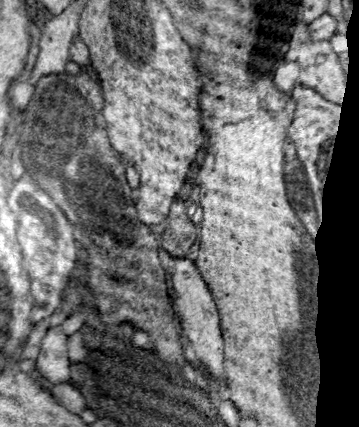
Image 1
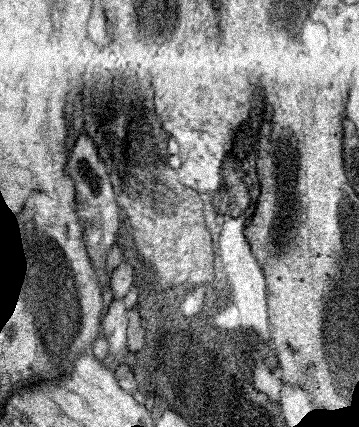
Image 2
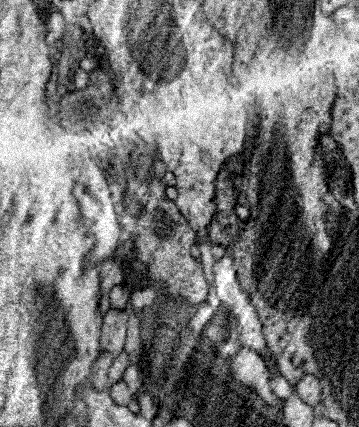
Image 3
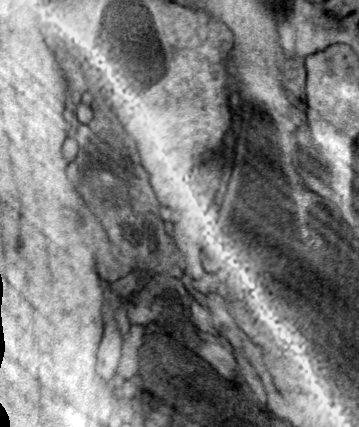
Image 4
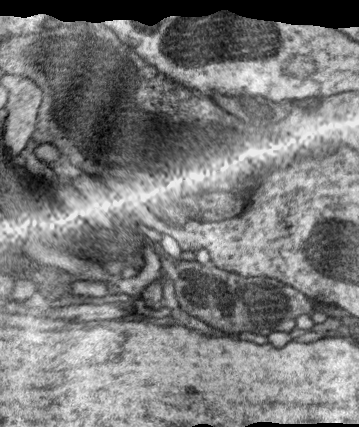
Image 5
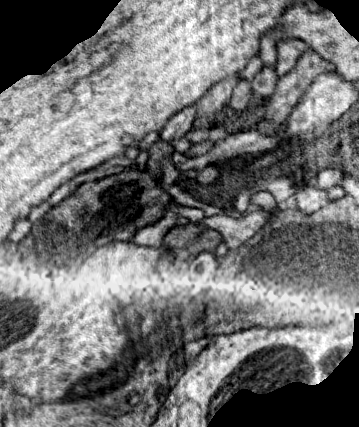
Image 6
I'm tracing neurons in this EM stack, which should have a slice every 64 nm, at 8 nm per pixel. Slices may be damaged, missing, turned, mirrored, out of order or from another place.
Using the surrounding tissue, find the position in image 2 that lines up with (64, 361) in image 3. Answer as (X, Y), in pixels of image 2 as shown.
(73, 334)

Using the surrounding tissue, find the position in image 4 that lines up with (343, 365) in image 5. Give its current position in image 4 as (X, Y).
(39, 77)

